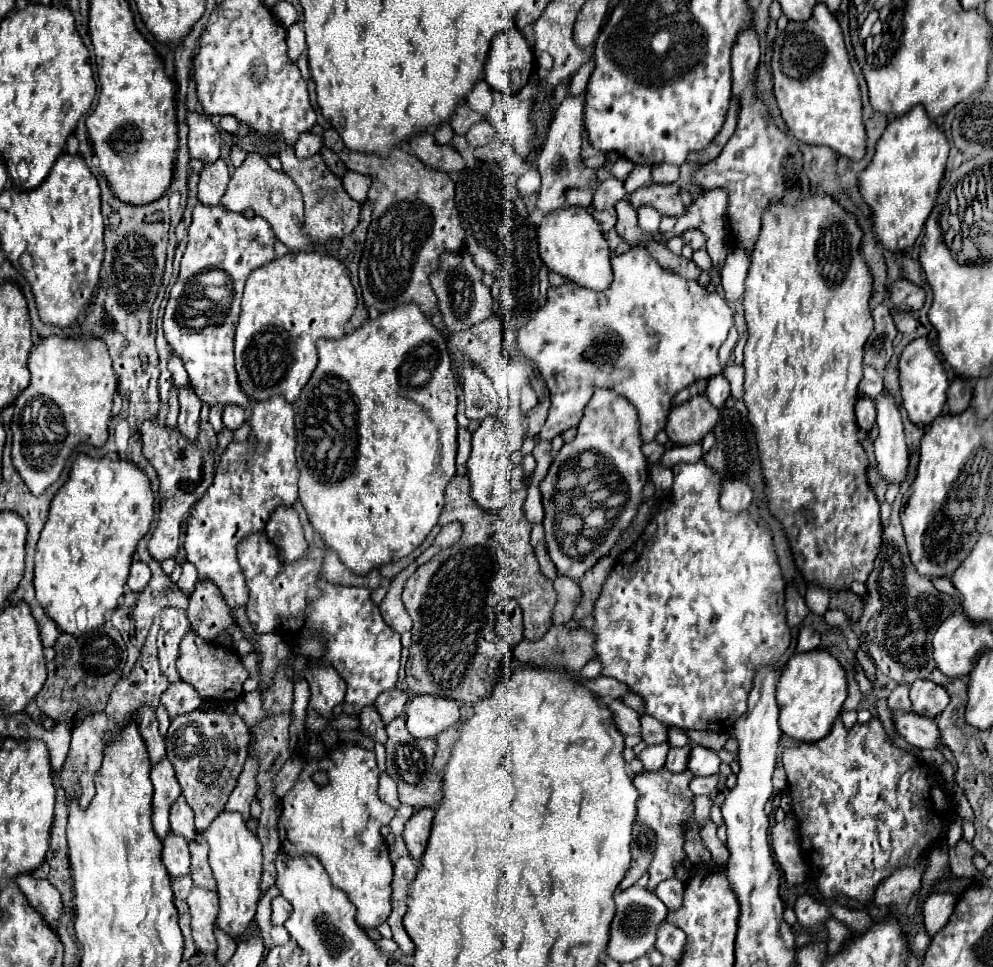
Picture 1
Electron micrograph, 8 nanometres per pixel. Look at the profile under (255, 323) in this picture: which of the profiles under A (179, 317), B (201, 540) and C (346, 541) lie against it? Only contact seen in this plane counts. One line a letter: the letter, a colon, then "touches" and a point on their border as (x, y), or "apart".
A: touches (234, 361)
B: touches (272, 397)
C: touches (317, 361)

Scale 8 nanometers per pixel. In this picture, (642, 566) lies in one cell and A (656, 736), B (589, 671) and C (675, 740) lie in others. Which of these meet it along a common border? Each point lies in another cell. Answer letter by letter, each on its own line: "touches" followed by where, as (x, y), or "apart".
A: touches (656, 719)
B: touches (601, 665)
C: touches (678, 727)

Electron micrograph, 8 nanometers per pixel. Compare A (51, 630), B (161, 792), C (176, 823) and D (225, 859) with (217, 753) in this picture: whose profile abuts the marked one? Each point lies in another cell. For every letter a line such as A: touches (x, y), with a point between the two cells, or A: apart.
A: apart
B: touches (174, 773)
C: touches (193, 813)
D: touches (211, 822)

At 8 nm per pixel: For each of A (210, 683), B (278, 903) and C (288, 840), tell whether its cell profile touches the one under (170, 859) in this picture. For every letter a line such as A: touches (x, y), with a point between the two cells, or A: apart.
A: apart
B: apart
C: apart

